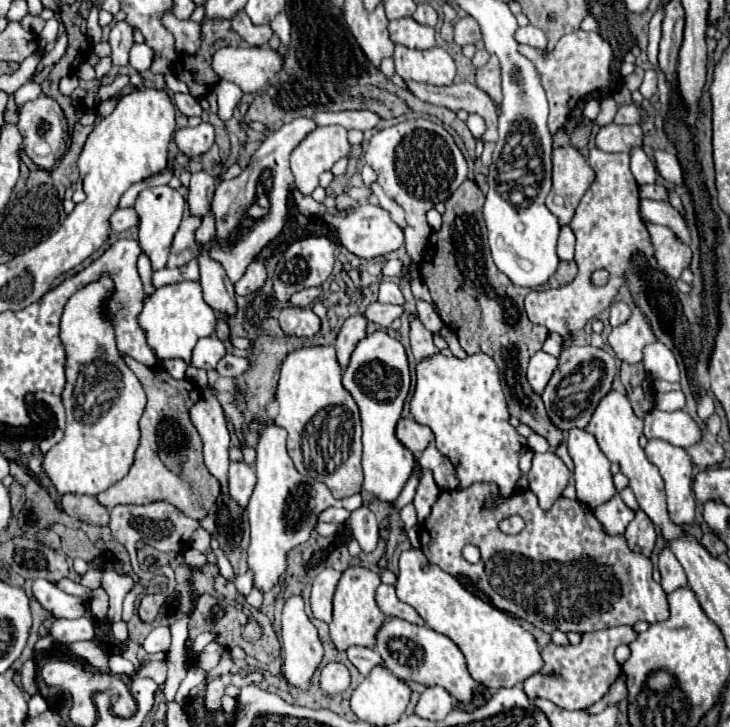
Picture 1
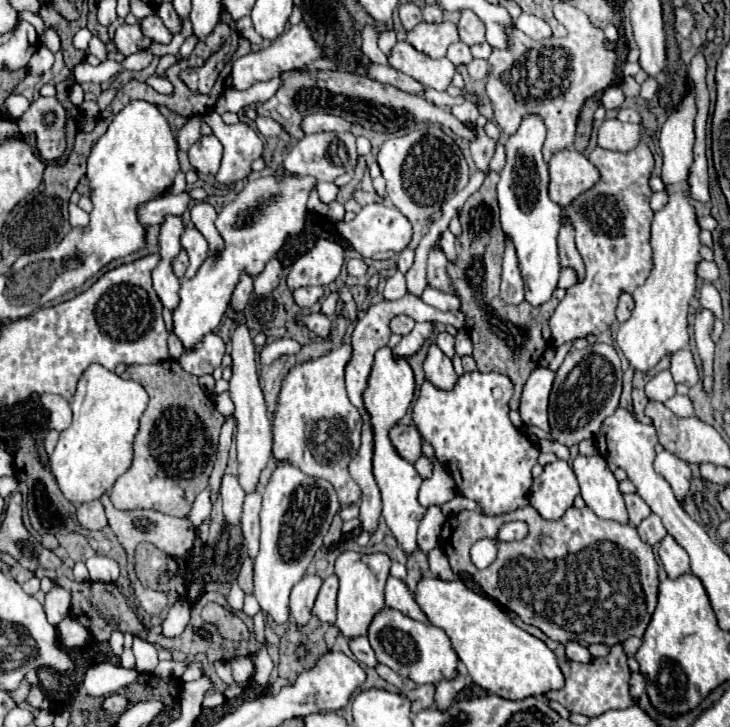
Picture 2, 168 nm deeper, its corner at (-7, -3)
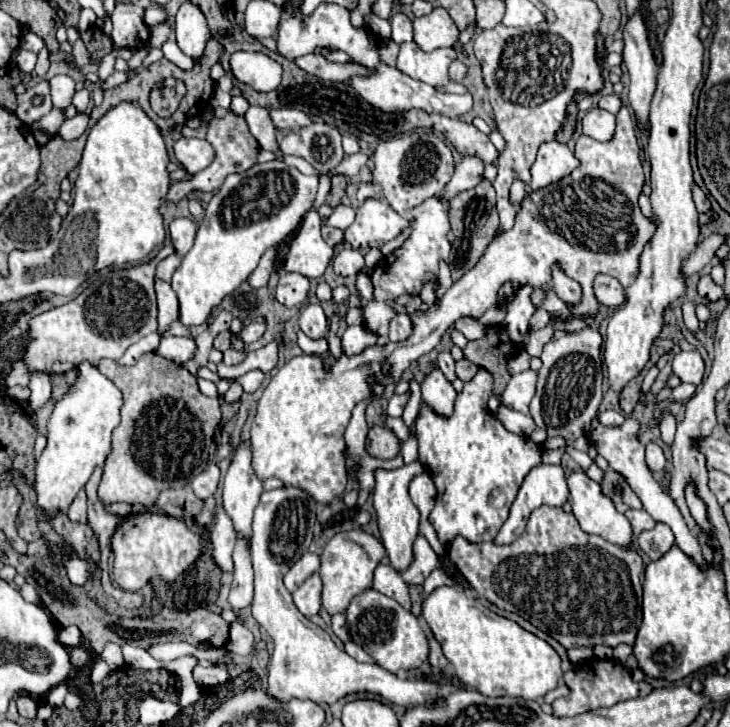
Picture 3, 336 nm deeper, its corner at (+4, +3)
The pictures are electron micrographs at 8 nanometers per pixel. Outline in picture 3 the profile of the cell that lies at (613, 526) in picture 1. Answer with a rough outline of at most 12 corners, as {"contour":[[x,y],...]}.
{"contour":[[605,470],[601,488],[617,512],[643,508],[627,480]]}

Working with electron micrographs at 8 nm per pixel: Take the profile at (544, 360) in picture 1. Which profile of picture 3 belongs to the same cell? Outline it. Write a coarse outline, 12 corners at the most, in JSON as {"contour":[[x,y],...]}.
{"contour":[[537,372],[513,374],[503,406],[529,414]]}

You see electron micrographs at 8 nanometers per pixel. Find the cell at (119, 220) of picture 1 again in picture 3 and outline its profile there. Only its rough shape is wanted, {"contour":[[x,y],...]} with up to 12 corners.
{"contour":[[241,116],[213,118],[215,160],[173,182],[167,202],[193,190],[215,192],[229,174],[257,164],[259,142]]}

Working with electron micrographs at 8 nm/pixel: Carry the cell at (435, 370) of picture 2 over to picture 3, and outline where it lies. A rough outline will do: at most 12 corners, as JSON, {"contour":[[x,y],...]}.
{"contour":[[439,368],[421,384],[423,402],[449,418],[455,388]]}

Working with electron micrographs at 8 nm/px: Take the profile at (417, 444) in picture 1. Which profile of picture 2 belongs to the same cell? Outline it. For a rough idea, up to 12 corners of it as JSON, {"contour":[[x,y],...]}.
{"contour":[[396,424],[390,440],[408,462],[422,456],[422,436],[414,426]]}

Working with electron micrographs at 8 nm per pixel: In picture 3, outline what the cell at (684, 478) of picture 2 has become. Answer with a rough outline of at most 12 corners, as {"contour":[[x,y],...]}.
{"contour":[[659,444],[645,446],[645,462],[651,470],[665,468],[667,460]]}

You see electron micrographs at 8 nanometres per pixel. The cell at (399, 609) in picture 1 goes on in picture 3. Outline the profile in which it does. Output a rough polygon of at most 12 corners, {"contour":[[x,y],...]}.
{"contour":[[391,566],[375,568],[373,588],[411,610],[409,588]]}

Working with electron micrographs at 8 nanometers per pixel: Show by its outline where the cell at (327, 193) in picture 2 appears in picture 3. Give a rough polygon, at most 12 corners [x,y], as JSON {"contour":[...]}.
{"contour":[[309,210],[289,246],[285,270],[323,276],[334,248]]}

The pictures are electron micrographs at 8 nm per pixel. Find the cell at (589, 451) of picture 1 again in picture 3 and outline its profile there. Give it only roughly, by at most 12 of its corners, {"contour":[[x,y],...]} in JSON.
{"contour":[[585,472],[567,478],[573,514],[587,534],[627,548],[629,520]]}

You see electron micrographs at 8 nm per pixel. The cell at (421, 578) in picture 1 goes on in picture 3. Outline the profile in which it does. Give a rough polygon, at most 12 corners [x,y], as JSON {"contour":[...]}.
{"contour":[[425,596],[421,616],[457,678],[537,700],[563,678],[545,640],[469,598]]}

